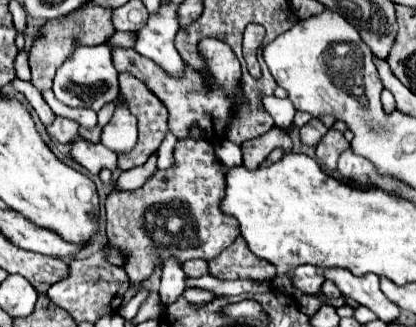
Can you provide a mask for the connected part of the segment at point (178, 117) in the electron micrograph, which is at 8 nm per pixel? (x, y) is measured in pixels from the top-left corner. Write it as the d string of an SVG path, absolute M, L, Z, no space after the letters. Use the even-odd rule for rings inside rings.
M204 39L200 45L200 51L208 61L208 71L214 75L212 89L204 87L204 77L198 71L186 67L186 77L182 77L182 81L178 81L178 79L162 73L162 69L158 69L158 65L154 65L150 59L142 57L134 49L114 47L112 57L114 57L114 67L120 73L128 71L128 73L138 75L138 79L146 81L146 85L156 93L156 97L166 105L168 127L178 139L188 137L190 127L198 125L204 129L204 137L214 145L224 139L224 131L226 131L230 113L234 111L234 101L238 95L238 85L240 85L240 63L238 63L234 51L230 49L230 45L226 45L224 41L218 41L218 39Z

